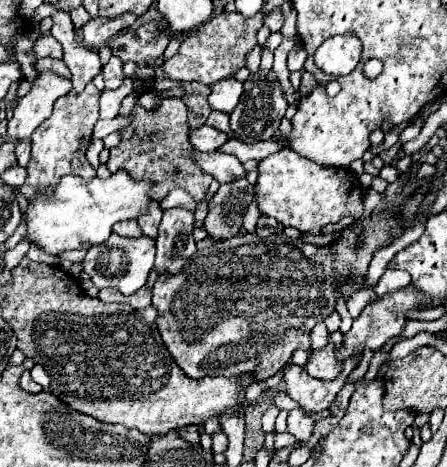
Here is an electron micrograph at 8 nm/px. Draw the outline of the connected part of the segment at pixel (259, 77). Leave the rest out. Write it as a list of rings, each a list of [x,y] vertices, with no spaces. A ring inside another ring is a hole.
[[[257,70],[255,74],[251,74],[245,82],[245,92],[237,104],[237,108],[231,114],[231,130],[235,134],[237,140],[241,142],[257,142],[257,140],[269,140],[275,130],[279,128],[281,118],[285,116],[287,110],[287,102],[283,98],[281,86],[273,74],[273,70]]]

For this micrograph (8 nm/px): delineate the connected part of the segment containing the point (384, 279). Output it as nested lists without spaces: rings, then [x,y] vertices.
[[[387,268],[374,287],[374,291],[378,298],[382,298],[385,294],[394,292],[410,283],[411,276],[408,272]]]

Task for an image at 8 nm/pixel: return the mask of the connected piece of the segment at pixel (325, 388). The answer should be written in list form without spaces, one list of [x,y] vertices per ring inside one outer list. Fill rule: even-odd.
[[[348,358],[343,363],[341,376],[337,376],[337,380],[331,382],[323,382],[317,378],[311,378],[305,368],[301,366],[293,366],[287,364],[281,370],[281,380],[285,382],[285,392],[299,402],[299,406],[303,406],[309,412],[323,412],[331,406],[333,398],[337,396],[337,392],[343,388],[345,379],[359,364],[359,360]]]

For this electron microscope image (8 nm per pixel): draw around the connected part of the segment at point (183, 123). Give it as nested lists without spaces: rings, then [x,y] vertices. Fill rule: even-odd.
[[[165,98],[157,110],[143,110],[137,106],[131,112],[131,126],[121,130],[119,134],[123,136],[121,144],[111,150],[107,168],[111,172],[125,170],[129,176],[135,180],[149,180],[153,184],[153,200],[161,202],[169,190],[173,188],[183,188],[191,194],[195,202],[199,202],[213,178],[203,174],[197,164],[189,162],[189,152],[191,152],[191,142],[189,142],[189,124],[187,124],[187,108],[181,98]]]

